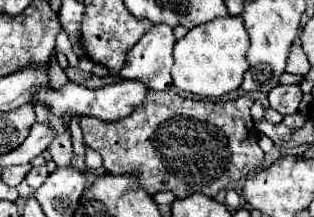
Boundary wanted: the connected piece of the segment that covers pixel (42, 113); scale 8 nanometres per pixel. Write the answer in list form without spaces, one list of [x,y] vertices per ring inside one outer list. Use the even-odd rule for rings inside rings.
[[[34,106],[34,108],[36,108],[36,122],[54,128],[54,138],[52,138],[52,142],[48,146],[48,152],[52,154],[52,160],[56,162],[56,166],[70,164],[72,140],[70,140],[70,132],[64,126],[64,120],[54,116],[54,114],[50,114],[46,110],[46,106]]]

